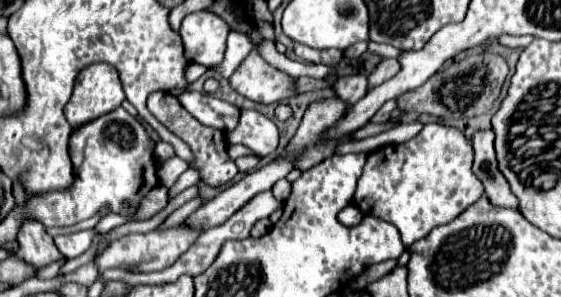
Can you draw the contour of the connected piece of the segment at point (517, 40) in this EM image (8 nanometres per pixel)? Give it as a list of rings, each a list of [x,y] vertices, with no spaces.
[[[529,35],[501,36],[501,38],[497,38],[497,42],[503,44],[503,46],[507,46],[507,48],[525,48],[533,39],[534,38]]]

